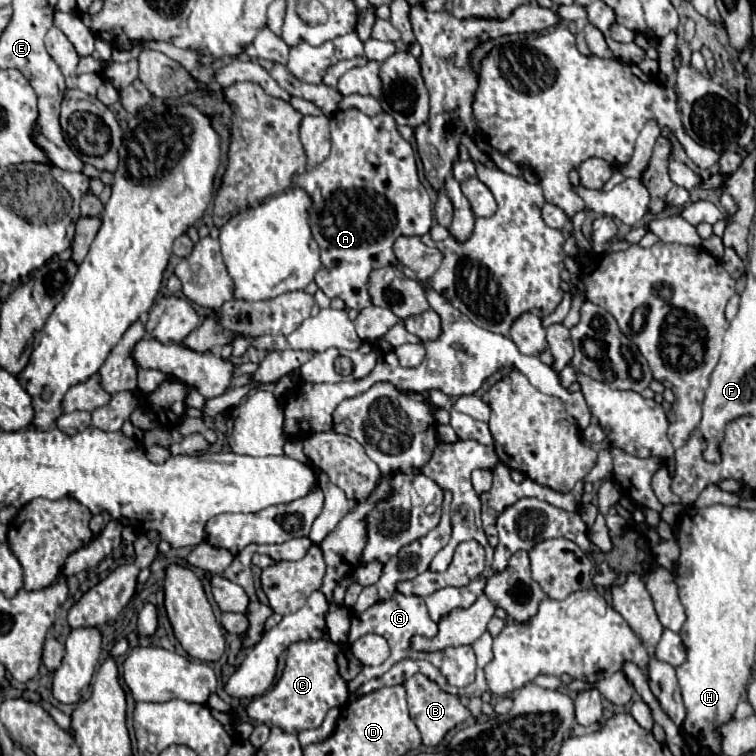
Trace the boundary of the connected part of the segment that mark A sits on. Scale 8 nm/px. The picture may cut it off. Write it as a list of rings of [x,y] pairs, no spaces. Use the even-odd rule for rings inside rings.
[[[357,109],[337,111],[337,113],[331,117],[331,155],[329,155],[319,167],[315,167],[315,169],[311,171],[311,175],[307,175],[307,173],[297,175],[297,177],[295,177],[295,183],[297,183],[301,189],[305,189],[305,191],[309,193],[311,201],[313,201],[313,205],[311,205],[311,209],[309,209],[309,225],[311,225],[311,231],[313,231],[315,241],[319,243],[319,249],[321,249],[321,263],[323,263],[323,267],[321,267],[321,269],[317,271],[317,275],[315,275],[315,283],[319,285],[319,289],[321,289],[327,297],[331,297],[331,299],[333,299],[333,297],[343,299],[345,305],[347,305],[347,309],[357,309],[357,311],[361,311],[361,309],[369,307],[369,305],[371,305],[371,295],[369,295],[369,275],[371,275],[371,271],[383,269],[383,267],[387,267],[387,265],[399,267],[399,261],[397,261],[397,257],[395,257],[395,253],[393,253],[393,243],[397,241],[397,237],[401,237],[401,235],[423,237],[425,233],[429,233],[431,223],[433,223],[433,203],[431,203],[431,199],[429,199],[425,187],[423,187],[421,181],[419,181],[419,175],[417,175],[417,161],[413,147],[409,145],[409,141],[405,141],[405,139],[399,135],[395,119],[391,119],[391,115],[387,115],[387,113],[379,113],[379,115],[375,115],[375,117],[371,119],[369,115],[365,115],[365,113],[357,111]]]

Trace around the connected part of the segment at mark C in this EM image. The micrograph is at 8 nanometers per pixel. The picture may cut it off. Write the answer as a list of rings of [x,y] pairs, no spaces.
[[[307,639],[291,643],[287,649],[287,661],[281,679],[265,695],[255,697],[249,703],[247,715],[259,723],[265,723],[267,727],[281,727],[283,731],[295,735],[303,729],[319,727],[329,709],[343,707],[349,697],[347,683],[337,671],[337,651],[339,647],[329,639]]]

